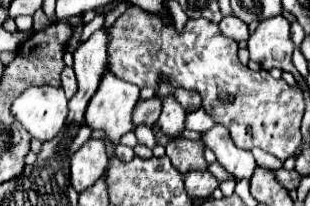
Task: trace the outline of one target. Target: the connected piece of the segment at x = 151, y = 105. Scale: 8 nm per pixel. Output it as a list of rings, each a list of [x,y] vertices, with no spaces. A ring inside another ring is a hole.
[[[156,97],[148,99],[148,101],[138,101],[136,107],[134,107],[134,113],[132,113],[132,121],[134,125],[154,125],[158,121],[158,115],[160,115],[160,103]]]

